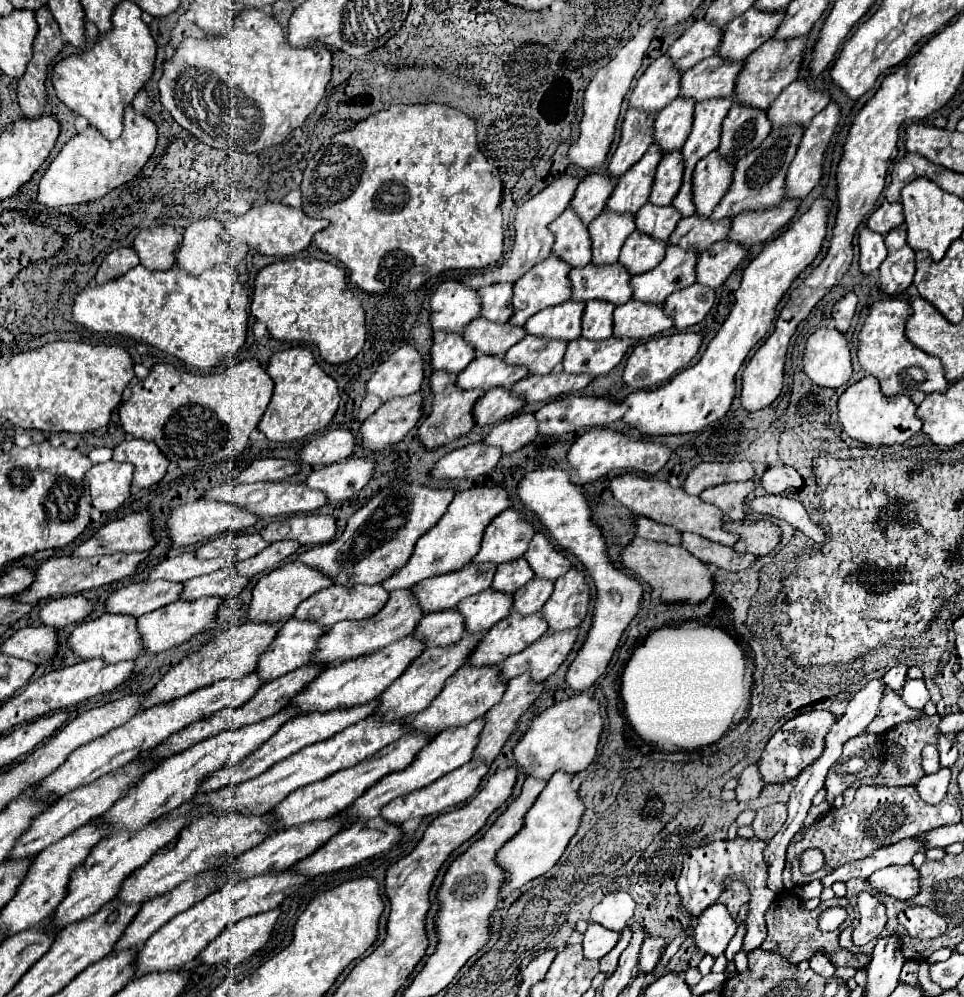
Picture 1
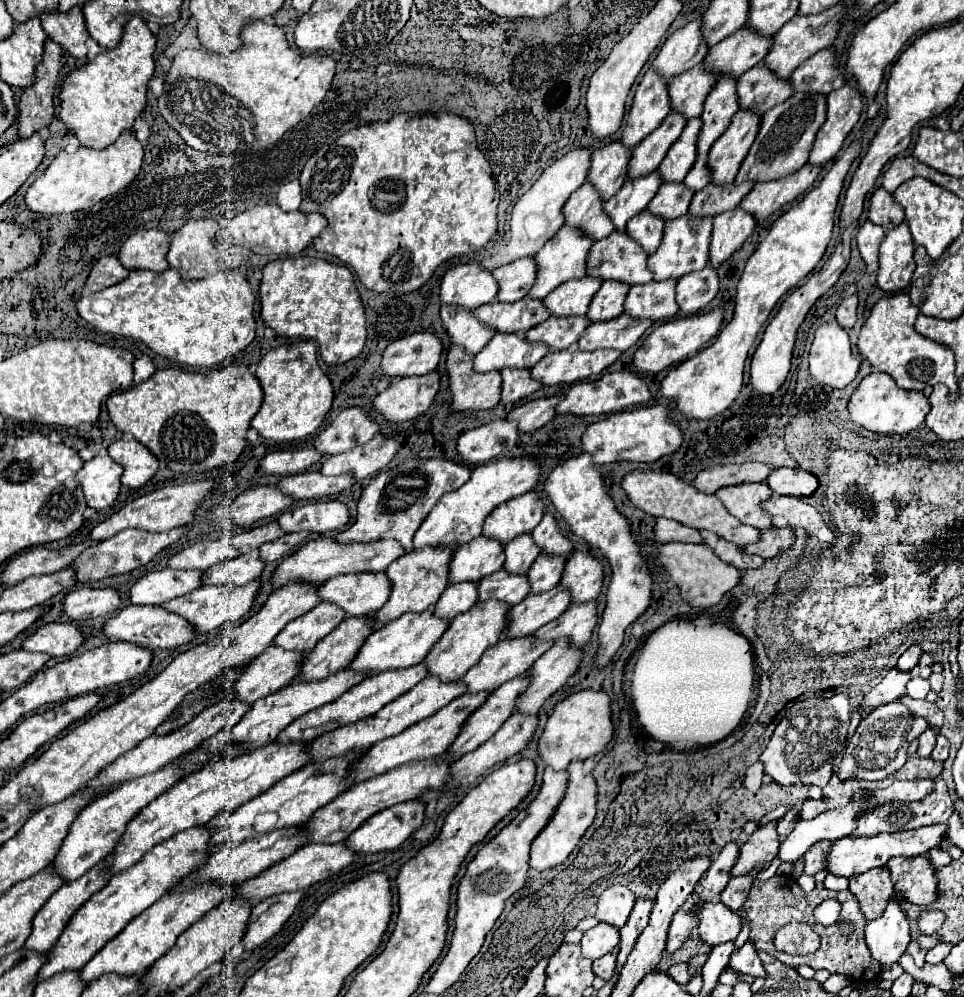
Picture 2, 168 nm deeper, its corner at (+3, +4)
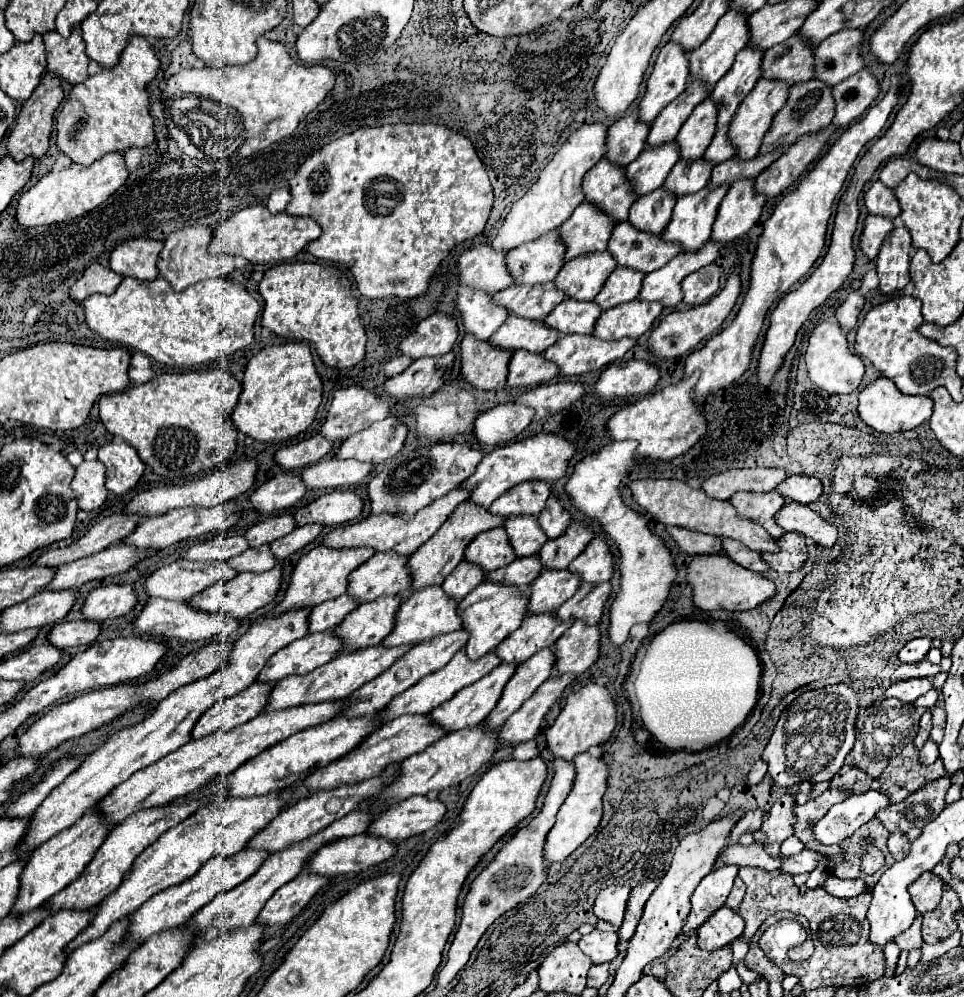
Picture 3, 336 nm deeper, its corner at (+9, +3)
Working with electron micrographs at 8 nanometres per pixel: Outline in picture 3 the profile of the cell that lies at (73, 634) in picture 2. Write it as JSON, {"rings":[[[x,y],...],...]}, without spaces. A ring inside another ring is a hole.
{"rings":[[[94,621],[56,623],[48,633],[48,643],[56,649],[90,645],[98,637],[98,633],[100,633],[100,625]]]}

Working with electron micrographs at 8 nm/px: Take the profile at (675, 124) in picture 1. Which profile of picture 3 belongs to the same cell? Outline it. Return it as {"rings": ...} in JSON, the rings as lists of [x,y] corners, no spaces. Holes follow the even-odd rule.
{"rings":[[[726,11],[726,15],[718,21],[718,25],[712,31],[712,35],[698,49],[690,51],[690,55],[688,55],[688,61],[690,61],[690,77],[692,79],[698,79],[706,87],[706,93],[710,93],[714,89],[714,85],[718,83],[718,79],[728,73],[728,69],[734,63],[736,53],[746,45],[746,41],[748,41],[746,17],[744,15],[738,15],[736,11]]]}

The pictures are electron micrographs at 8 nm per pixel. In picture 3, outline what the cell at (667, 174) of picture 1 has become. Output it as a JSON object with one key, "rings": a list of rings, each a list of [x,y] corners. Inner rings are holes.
{"rings":[[[704,99],[692,111],[692,115],[682,125],[676,145],[682,161],[696,161],[704,155],[708,143],[712,141],[716,125],[716,105],[712,99]]]}

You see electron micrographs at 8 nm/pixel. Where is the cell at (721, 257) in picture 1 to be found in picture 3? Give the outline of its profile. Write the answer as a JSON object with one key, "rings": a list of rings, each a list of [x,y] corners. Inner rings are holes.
{"rings":[[[738,181],[720,203],[716,221],[712,225],[712,241],[726,247],[736,237],[748,233],[758,221],[764,199],[754,193],[754,181]]]}

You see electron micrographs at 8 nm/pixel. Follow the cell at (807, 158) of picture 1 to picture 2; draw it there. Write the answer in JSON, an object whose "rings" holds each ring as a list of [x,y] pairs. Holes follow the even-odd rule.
{"rings":[[[844,84],[842,88],[828,94],[828,120],[818,132],[808,164],[824,166],[836,156],[836,152],[842,148],[844,138],[860,120],[864,108],[862,98],[862,92],[852,84]]]}

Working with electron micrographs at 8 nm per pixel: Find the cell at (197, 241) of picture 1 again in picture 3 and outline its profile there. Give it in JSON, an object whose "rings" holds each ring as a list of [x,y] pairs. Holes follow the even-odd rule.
{"rings":[[[206,225],[186,227],[166,237],[164,249],[160,251],[160,257],[158,257],[158,269],[160,269],[160,275],[168,279],[174,291],[184,291],[186,287],[208,277],[226,277],[232,273],[234,259],[230,255],[212,255],[208,251],[210,241],[212,241],[212,229]]]}

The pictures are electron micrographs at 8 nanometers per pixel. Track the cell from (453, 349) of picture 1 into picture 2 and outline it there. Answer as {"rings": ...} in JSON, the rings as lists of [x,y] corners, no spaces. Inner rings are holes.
{"rings":[[[442,306],[440,316],[452,342],[470,350],[470,354],[478,354],[496,334],[490,326],[480,322],[470,310],[464,308]]]}

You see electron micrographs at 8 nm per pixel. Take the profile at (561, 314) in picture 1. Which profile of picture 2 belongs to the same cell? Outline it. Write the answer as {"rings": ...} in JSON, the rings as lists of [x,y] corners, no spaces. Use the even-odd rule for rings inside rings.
{"rings":[[[582,276],[578,280],[562,282],[554,292],[550,292],[544,302],[552,316],[570,316],[570,314],[586,314],[588,304],[594,294],[600,290],[602,278]]]}

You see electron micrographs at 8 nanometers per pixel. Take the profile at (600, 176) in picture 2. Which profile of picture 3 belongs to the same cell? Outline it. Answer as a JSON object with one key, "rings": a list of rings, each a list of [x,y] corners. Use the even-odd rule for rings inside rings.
{"rings":[[[636,113],[620,117],[608,127],[604,159],[618,167],[628,167],[628,163],[632,163],[632,159],[636,159],[636,155],[644,149],[648,129],[650,125],[644,127],[644,123],[638,123]]]}

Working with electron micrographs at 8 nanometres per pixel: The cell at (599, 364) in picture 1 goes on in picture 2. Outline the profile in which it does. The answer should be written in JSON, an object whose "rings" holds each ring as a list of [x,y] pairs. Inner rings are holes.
{"rings":[[[620,314],[618,318],[606,322],[594,322],[580,338],[582,350],[598,350],[598,348],[616,348],[628,350],[634,346],[640,336],[652,326],[652,320],[634,318],[630,314]]]}

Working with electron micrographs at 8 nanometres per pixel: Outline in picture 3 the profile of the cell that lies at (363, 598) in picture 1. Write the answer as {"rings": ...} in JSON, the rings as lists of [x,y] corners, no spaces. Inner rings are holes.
{"rings":[[[392,551],[374,553],[372,559],[362,563],[362,567],[354,569],[348,575],[348,597],[356,599],[356,603],[376,601],[386,595],[400,595],[408,591],[410,575],[406,569],[406,559],[394,555]]]}

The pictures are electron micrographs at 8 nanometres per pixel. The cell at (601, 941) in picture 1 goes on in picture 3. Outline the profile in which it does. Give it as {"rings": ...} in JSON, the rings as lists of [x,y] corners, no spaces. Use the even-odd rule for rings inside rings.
{"rings":[[[594,929],[592,933],[584,935],[578,941],[582,953],[588,955],[594,963],[612,961],[618,953],[616,943],[618,943],[618,935],[614,931],[600,931],[600,929]]]}

